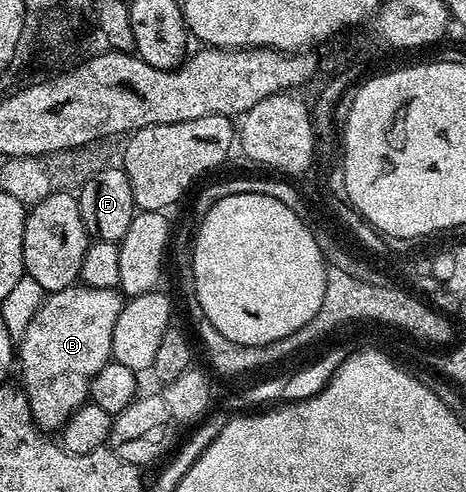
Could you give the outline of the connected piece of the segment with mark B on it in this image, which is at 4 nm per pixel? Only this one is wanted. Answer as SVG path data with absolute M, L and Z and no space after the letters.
M76 285L50 292L37 309L17 351L23 354L21 386L31 406L36 427L62 428L78 407L88 402L91 383L106 363L112 362L113 327L125 299L116 289Z

